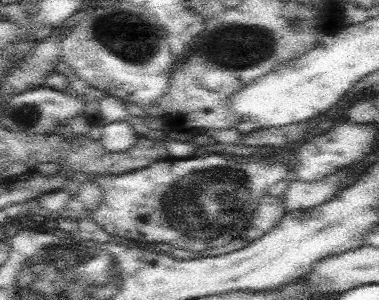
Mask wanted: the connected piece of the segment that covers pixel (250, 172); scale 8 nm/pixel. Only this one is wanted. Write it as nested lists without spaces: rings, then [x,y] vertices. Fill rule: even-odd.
[[[218,153],[209,154],[185,159],[168,157],[122,174],[94,176],[93,179],[101,189],[101,203],[89,217],[110,236],[126,240],[163,242],[172,244],[174,248],[188,248],[192,252],[228,244],[230,240],[241,236],[260,200],[276,182],[284,178],[289,168],[286,163],[275,159],[246,162]]]

